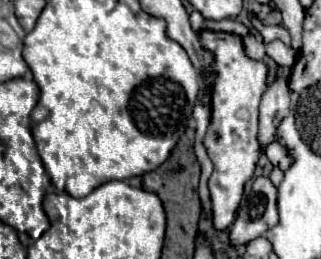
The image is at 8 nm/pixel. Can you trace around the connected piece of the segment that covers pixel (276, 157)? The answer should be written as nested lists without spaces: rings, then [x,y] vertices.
[[[279,143],[269,145],[269,149],[265,151],[265,155],[267,155],[269,161],[271,161],[275,167],[279,167],[281,171],[287,171],[287,169],[291,167],[291,163],[293,163],[293,157],[291,157],[289,149],[287,149],[285,145],[279,145]]]

